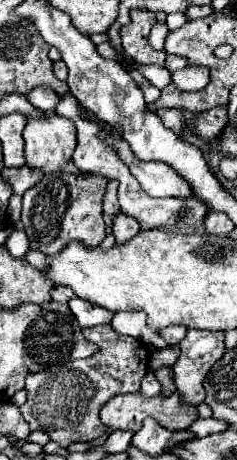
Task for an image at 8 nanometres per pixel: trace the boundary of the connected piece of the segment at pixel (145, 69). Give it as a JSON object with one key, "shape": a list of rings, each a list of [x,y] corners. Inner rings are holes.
{"shape":[[[138,65],[138,69],[144,73],[144,77],[154,85],[154,87],[158,87],[158,89],[164,89],[164,87],[168,87],[170,83],[172,83],[172,79],[170,79],[170,71],[164,71],[164,67],[156,67],[156,65],[152,65],[152,67],[148,67],[148,65]]]}

